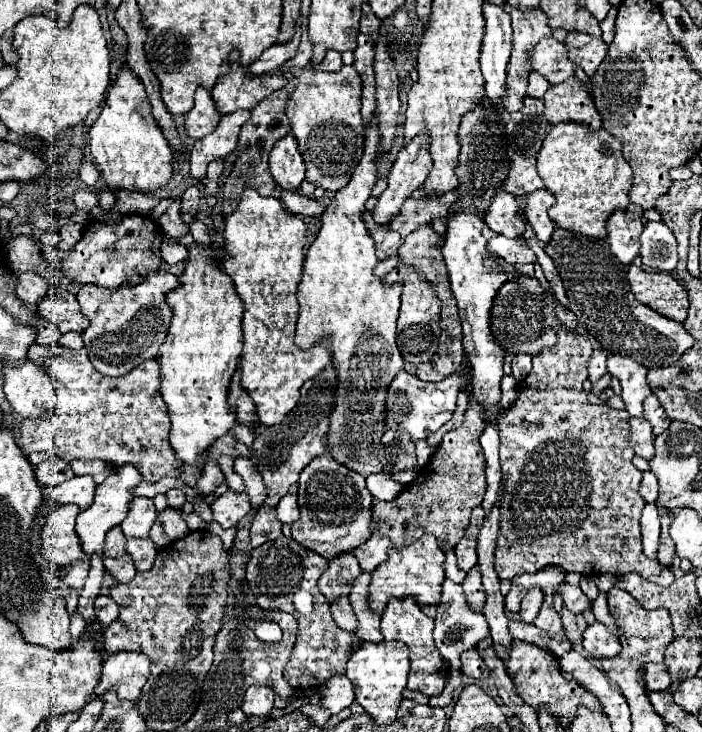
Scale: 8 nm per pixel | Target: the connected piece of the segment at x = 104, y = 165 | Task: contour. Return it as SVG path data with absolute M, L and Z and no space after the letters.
M120 68L112 80L106 104L90 128L90 152L108 188L154 192L172 178L174 152L152 116L144 84L132 68Z

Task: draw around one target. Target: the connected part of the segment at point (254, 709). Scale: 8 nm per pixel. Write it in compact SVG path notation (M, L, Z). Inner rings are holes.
M250 686L244 694L242 710L246 716L268 716L274 708L274 690L270 686Z

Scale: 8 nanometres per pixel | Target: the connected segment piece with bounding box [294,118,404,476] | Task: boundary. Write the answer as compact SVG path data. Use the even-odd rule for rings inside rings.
M374 118L372 126L366 130L364 156L348 186L344 186L344 190L340 190L328 206L328 212L322 218L322 228L306 254L304 276L296 294L300 302L300 316L294 336L296 346L302 350L330 338L338 386L336 406L330 416L326 438L328 444L332 444L332 458L362 476L384 470L378 458L378 446L386 430L386 390L404 364L396 346L396 320L402 288L386 288L382 280L372 274L378 258L374 240L370 238L360 216L376 182L376 146L378 120Z

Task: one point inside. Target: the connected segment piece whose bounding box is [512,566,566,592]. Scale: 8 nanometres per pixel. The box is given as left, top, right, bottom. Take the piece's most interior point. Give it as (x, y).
(551, 575)

